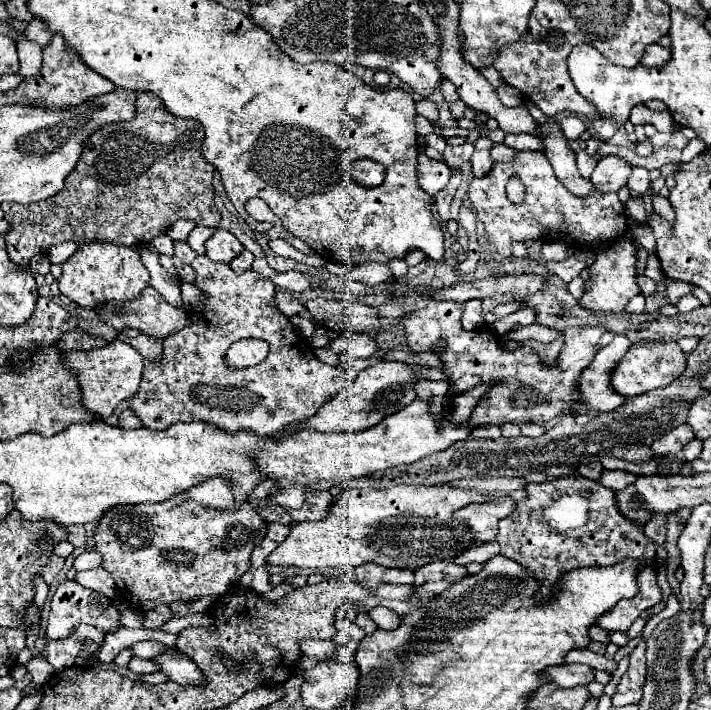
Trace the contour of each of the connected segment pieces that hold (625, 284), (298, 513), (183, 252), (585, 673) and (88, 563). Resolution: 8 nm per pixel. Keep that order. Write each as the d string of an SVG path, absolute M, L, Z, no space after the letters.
M624 237L618 239L610 249L604 253L596 255L596 263L590 267L590 279L584 283L586 291L578 299L580 307L588 311L598 311L598 313L620 313L624 311L626 303L640 293L640 287L636 285L636 249L632 245L632 239Z
M316 491L316 493L308 493L304 499L304 505L300 509L286 509L294 523L302 523L302 521L320 521L328 515L332 505L332 495L328 491Z
M184 241L174 243L174 255L176 255L180 261L184 261L184 263L190 263L190 261L196 257L196 253L194 253Z
M560 665L560 667L548 667L546 671L552 677L554 685L560 687L576 687L576 685L588 685L594 681L594 669L588 665Z
M84 551L74 559L74 569L84 571L84 569L94 569L102 567L102 555L98 551Z

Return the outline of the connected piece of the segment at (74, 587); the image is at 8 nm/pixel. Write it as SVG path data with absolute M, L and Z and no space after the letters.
M62 579L58 589L56 589L56 593L54 593L54 597L52 597L52 603L50 603L46 639L36 639L36 649L42 653L48 641L56 641L56 639L68 637L72 633L72 629L76 625L80 625L80 623L94 625L94 627L98 627L104 633L114 633L118 629L118 617L120 617L120 613L116 611L116 607L112 605L112 601L108 597L104 597L104 595L92 591L92 589L86 589L80 583L76 583L76 581Z

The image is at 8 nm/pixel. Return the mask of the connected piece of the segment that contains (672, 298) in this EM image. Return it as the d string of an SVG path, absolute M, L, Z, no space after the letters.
M666 279L668 301L670 301L672 305L676 305L680 297L684 297L684 295L692 293L692 289L694 289L694 287L692 287L692 285L688 285L688 283L676 283L676 281L670 281L670 279Z

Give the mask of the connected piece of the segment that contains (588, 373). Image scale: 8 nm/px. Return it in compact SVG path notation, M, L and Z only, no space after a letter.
M616 335L608 347L596 353L592 365L582 373L580 379L580 395L584 399L584 407L596 411L614 411L626 403L626 399L614 391L610 377L612 367L626 355L628 347L628 337Z

